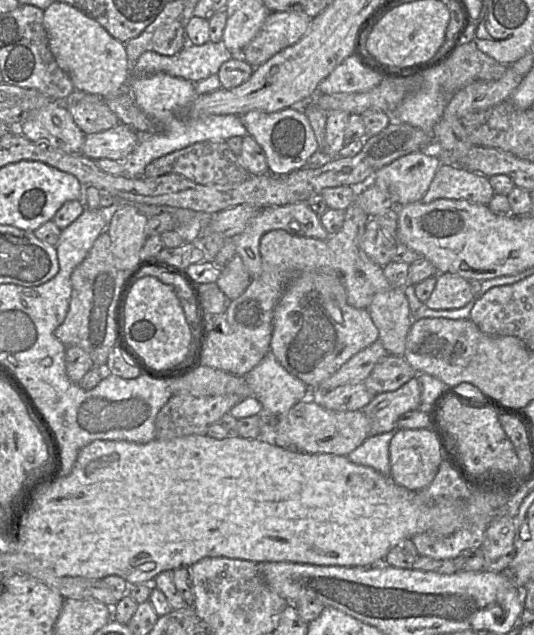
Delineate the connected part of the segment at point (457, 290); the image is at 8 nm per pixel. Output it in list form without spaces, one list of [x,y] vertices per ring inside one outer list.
[[[439,273],[435,288],[425,305],[434,310],[459,309],[467,305],[473,296],[466,278],[454,273]]]

